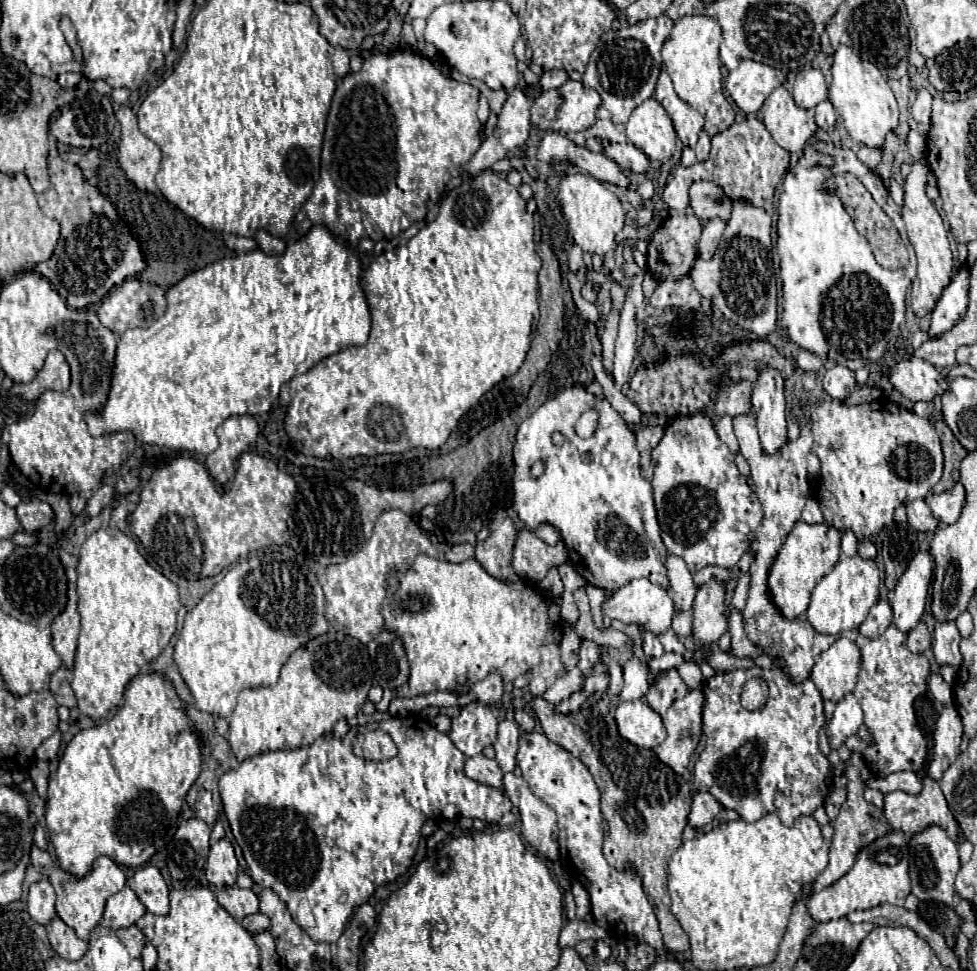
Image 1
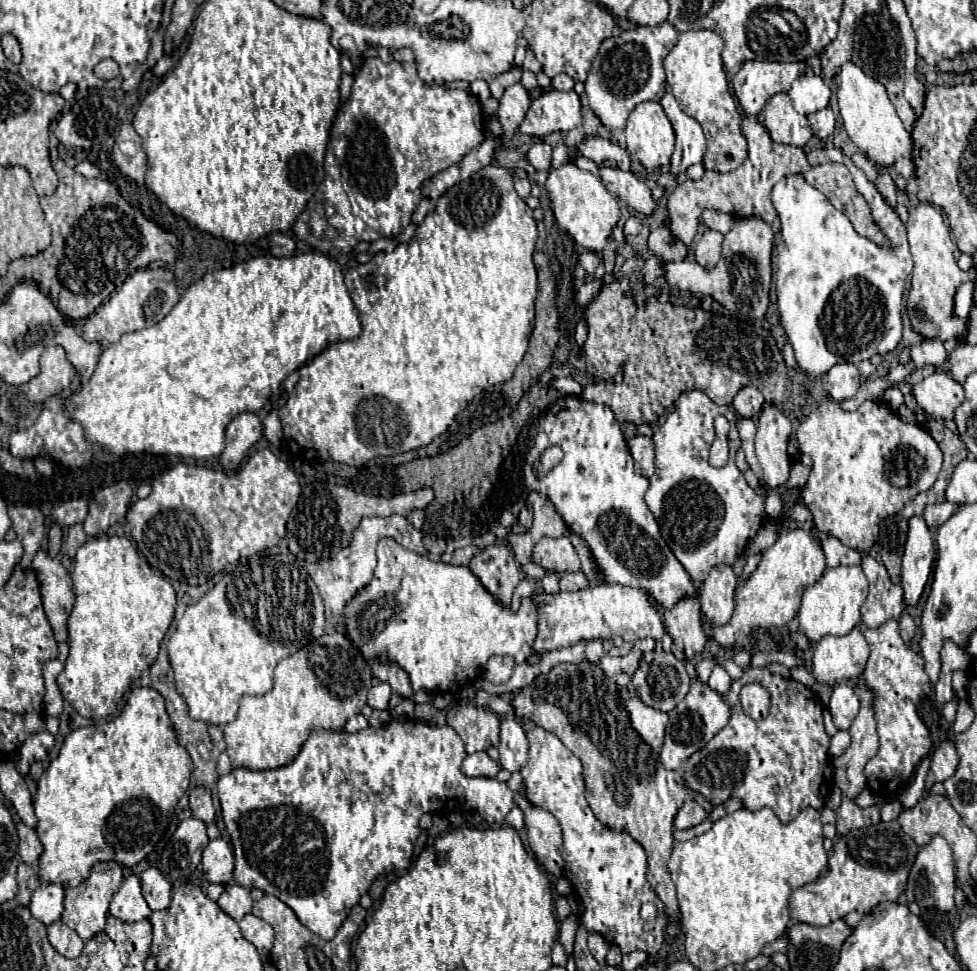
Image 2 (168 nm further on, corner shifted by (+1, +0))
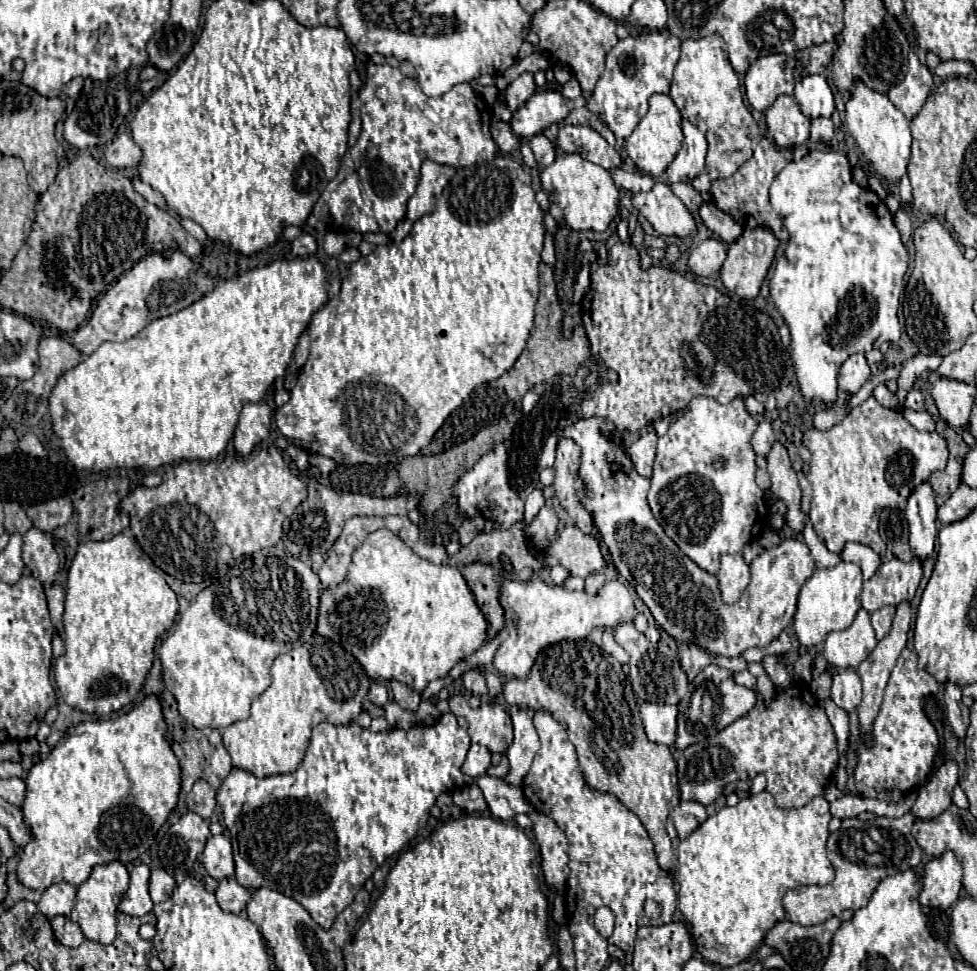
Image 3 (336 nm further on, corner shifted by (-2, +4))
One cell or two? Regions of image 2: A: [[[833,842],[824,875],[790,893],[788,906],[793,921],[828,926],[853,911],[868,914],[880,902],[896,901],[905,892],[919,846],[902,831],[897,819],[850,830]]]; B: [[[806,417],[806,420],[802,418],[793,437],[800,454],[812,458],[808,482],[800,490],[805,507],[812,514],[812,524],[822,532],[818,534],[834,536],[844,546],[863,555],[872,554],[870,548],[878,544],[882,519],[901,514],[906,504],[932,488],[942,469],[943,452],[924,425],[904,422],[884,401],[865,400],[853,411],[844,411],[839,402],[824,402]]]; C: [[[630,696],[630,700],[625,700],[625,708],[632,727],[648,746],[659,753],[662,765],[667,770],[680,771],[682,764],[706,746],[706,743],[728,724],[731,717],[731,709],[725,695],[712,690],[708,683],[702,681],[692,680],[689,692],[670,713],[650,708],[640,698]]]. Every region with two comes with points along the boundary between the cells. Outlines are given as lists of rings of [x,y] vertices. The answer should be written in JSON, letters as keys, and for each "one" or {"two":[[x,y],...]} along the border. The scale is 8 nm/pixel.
{"A":"one","B":"one","C":{"two":[[669,713],[664,733],[659,752]]}}

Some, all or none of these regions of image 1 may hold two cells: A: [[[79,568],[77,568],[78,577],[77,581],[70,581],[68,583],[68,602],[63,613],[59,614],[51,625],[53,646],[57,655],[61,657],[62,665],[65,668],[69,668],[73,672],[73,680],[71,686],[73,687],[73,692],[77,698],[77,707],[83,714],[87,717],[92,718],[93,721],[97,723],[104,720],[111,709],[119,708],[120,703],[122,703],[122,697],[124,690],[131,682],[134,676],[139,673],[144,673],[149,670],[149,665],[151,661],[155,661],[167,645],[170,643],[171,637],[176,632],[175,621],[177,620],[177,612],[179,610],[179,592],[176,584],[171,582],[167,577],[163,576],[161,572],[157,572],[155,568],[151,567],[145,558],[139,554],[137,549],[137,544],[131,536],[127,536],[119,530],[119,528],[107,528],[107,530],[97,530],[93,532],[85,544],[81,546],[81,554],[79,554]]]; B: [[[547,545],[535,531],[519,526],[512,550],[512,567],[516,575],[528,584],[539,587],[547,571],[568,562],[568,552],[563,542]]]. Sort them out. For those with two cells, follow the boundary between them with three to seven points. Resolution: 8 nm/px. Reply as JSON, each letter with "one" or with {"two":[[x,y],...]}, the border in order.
{"A":{"two":[[75,582],[79,631],[72,669]]},"B":"one"}

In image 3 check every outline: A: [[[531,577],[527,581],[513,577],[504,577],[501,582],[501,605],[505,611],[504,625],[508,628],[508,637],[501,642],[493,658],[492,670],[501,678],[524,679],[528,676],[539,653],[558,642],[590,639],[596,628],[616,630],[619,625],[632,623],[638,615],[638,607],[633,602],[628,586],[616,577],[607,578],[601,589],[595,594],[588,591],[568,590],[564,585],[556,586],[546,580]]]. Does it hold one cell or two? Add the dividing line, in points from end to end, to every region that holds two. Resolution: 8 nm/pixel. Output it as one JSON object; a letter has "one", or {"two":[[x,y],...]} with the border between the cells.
{"A":"one"}

